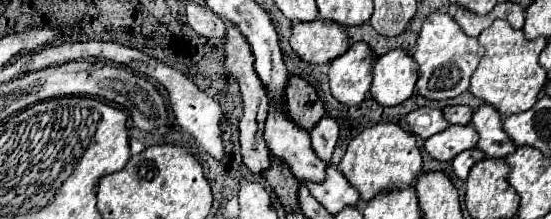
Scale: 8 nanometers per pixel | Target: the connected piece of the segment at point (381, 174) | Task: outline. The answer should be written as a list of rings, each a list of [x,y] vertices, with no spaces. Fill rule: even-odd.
[[[379,122],[375,126],[365,128],[359,136],[355,136],[349,142],[347,152],[339,162],[339,170],[345,174],[349,184],[359,190],[363,202],[371,200],[377,192],[403,190],[411,186],[419,176],[421,166],[423,166],[423,158],[417,148],[415,136],[391,122]]]

